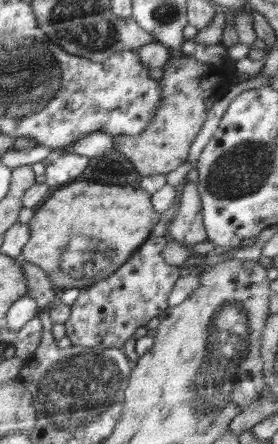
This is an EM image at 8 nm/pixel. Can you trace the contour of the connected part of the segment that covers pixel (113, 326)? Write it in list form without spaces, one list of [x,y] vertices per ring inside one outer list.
[[[150,235],[111,276],[81,289],[64,323],[66,337],[72,346],[120,349],[138,327],[146,326],[152,317],[157,317],[169,306],[169,293],[180,276],[180,267],[168,265],[163,260],[161,251],[170,240],[169,235]]]

